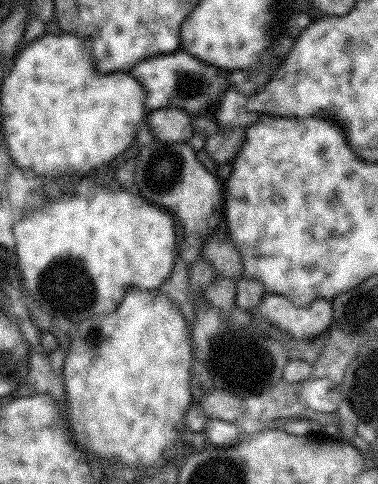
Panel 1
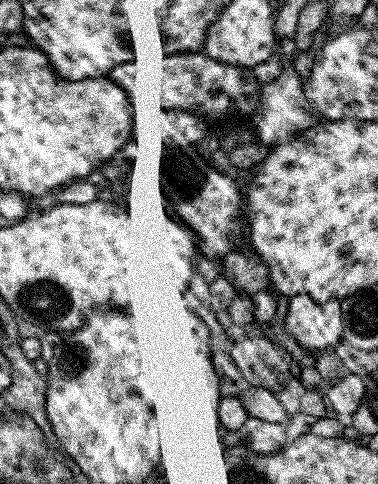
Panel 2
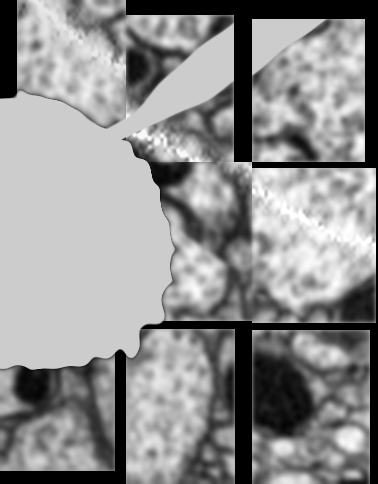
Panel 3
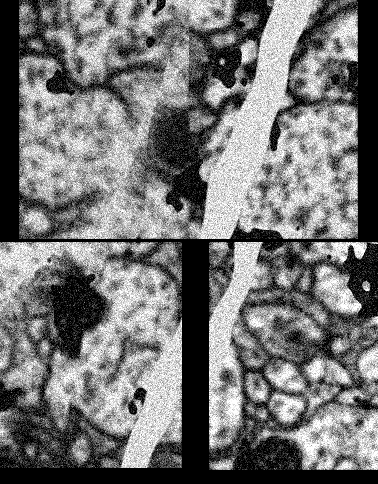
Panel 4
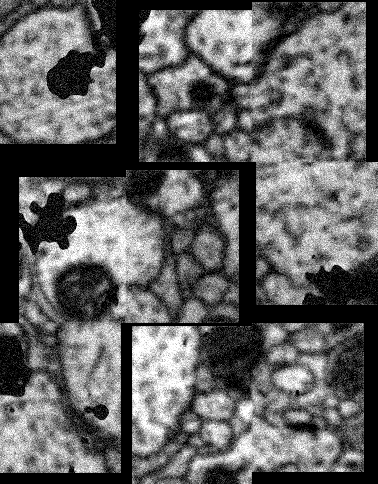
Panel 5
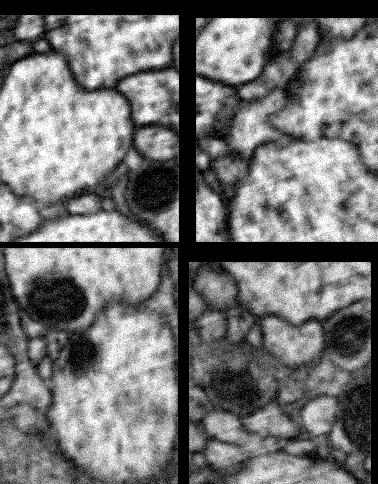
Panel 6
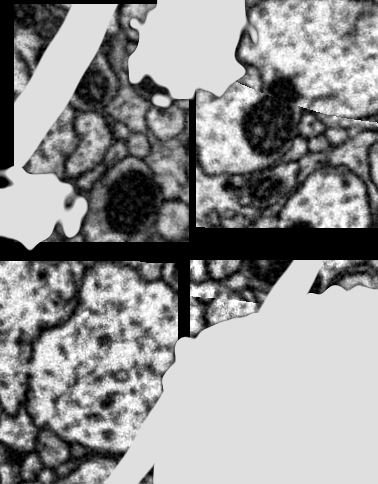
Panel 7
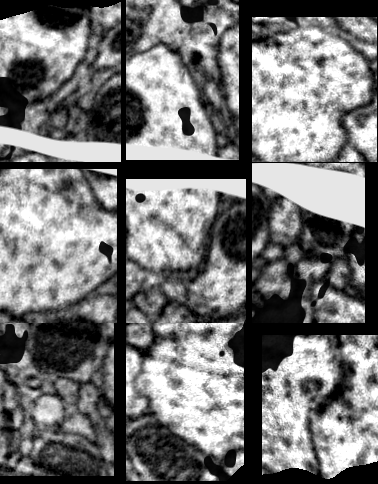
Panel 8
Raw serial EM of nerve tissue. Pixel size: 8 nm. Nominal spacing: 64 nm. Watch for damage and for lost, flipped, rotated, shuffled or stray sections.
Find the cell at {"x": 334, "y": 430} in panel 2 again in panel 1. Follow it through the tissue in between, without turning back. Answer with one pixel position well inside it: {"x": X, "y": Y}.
{"x": 299, "y": 428}

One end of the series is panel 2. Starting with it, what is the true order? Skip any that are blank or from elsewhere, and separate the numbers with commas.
2, 4, 6, 7, 1, 8, 3, 5

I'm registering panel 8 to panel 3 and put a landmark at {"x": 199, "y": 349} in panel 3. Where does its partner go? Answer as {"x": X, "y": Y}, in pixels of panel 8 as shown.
{"x": 103, "y": 274}

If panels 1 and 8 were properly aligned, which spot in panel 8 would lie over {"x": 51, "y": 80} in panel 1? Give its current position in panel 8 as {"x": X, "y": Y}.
{"x": 321, "y": 74}

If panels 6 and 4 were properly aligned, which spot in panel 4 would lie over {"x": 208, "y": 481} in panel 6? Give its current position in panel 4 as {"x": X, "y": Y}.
{"x": 272, "y": 433}

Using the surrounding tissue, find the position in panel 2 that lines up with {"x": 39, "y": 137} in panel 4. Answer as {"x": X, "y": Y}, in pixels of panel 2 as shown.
{"x": 17, "y": 127}

